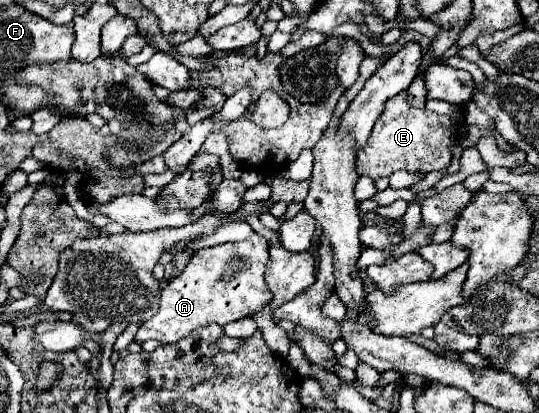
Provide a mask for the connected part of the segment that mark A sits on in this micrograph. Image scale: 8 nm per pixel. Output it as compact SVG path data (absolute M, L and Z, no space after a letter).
M253 234L243 242L225 242L193 252L185 270L163 288L157 316L139 326L135 342L155 338L161 344L175 344L203 326L225 326L245 316L253 316L271 300L271 292L263 280L267 260L269 246L259 234Z

